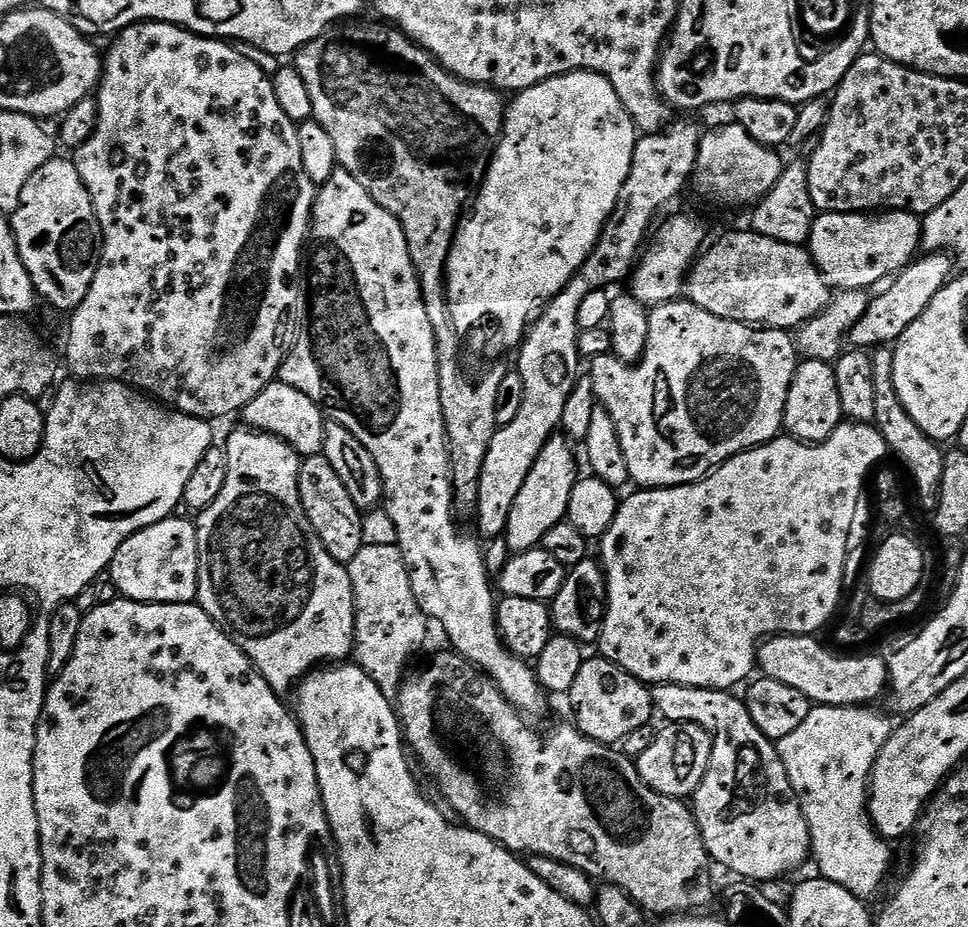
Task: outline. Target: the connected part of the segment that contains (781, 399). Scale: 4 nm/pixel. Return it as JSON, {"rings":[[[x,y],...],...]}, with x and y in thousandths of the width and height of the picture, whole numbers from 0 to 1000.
{"rings":[[[704,321],[694,324],[690,328],[682,328],[673,333],[669,339],[671,347],[671,360],[667,365],[665,385],[655,395],[644,393],[636,384],[613,384],[612,420],[616,426],[619,439],[624,440],[634,451],[634,464],[638,464],[638,477],[643,477],[643,490],[647,490],[647,507],[649,517],[662,528],[666,526],[695,526],[706,522],[721,520],[726,513],[737,509],[739,505],[749,501],[755,492],[761,492],[763,488],[770,488],[773,483],[781,483],[784,479],[793,479],[807,469],[810,460],[810,439],[812,438],[812,425],[816,421],[816,412],[822,402],[824,392],[824,376],[822,368],[813,357],[802,354],[778,352],[767,350],[762,346],[752,346],[750,343],[740,342],[728,333]]]}

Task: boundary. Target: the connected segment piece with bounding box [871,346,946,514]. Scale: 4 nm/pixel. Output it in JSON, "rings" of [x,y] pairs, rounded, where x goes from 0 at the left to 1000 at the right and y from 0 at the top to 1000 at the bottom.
{"rings":[[[910,373],[900,381],[901,398],[903,399],[903,456],[911,468],[918,489],[934,499],[936,508],[942,512],[946,521],[946,531],[950,534],[950,544],[959,551],[966,553],[971,540],[973,524],[973,507],[975,506],[976,484],[968,476],[962,475],[948,461],[948,455],[936,447],[936,438],[928,434],[928,421],[924,421],[924,379],[920,374]]]}

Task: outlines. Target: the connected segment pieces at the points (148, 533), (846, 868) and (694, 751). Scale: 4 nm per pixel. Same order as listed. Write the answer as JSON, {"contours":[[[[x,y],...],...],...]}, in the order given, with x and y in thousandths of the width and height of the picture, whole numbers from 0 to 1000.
{"contours":[[[[175,559],[167,563],[159,563],[159,567],[151,567],[143,572],[126,589],[122,589],[122,598],[118,598],[114,622],[116,630],[121,634],[123,642],[130,647],[142,647],[148,652],[196,652],[202,647],[205,632],[205,580],[202,566],[197,560],[182,561]]],[[[842,761],[832,778],[802,803],[838,896],[839,926],[845,932],[844,942],[892,971],[899,970],[908,960],[919,936],[923,915],[904,894],[897,877],[897,855],[903,822],[910,812],[911,805],[921,794],[924,781],[901,766],[893,762]]],[[[690,779],[685,783],[687,785],[679,789],[676,800],[671,800],[666,811],[656,817],[657,830],[671,852],[685,859],[714,860],[733,826],[736,794],[720,781]]]]}

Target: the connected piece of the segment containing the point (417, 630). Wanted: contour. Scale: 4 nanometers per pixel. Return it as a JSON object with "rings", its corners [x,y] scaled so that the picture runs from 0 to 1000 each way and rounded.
{"rings":[[[377,586],[357,612],[367,645],[365,711],[396,751],[407,757],[419,727],[421,708],[439,690],[443,670],[428,645],[412,588]]]}

